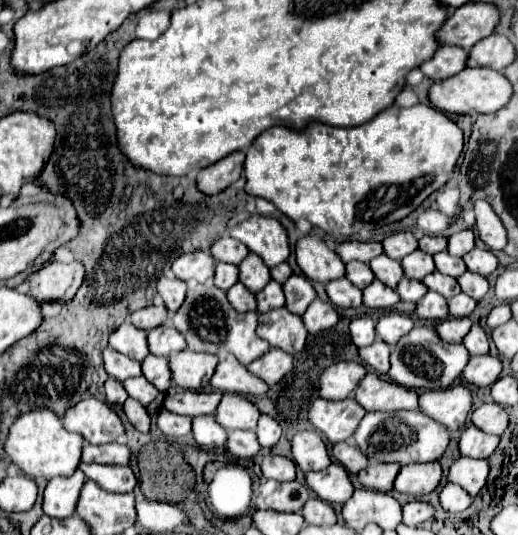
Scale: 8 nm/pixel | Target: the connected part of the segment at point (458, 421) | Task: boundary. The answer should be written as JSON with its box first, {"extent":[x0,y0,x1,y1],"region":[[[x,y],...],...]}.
{"extent":[418,386,472,432],"region":[[[452,386],[448,390],[426,390],[418,398],[420,412],[444,424],[450,432],[464,430],[472,398],[468,386]]]}

